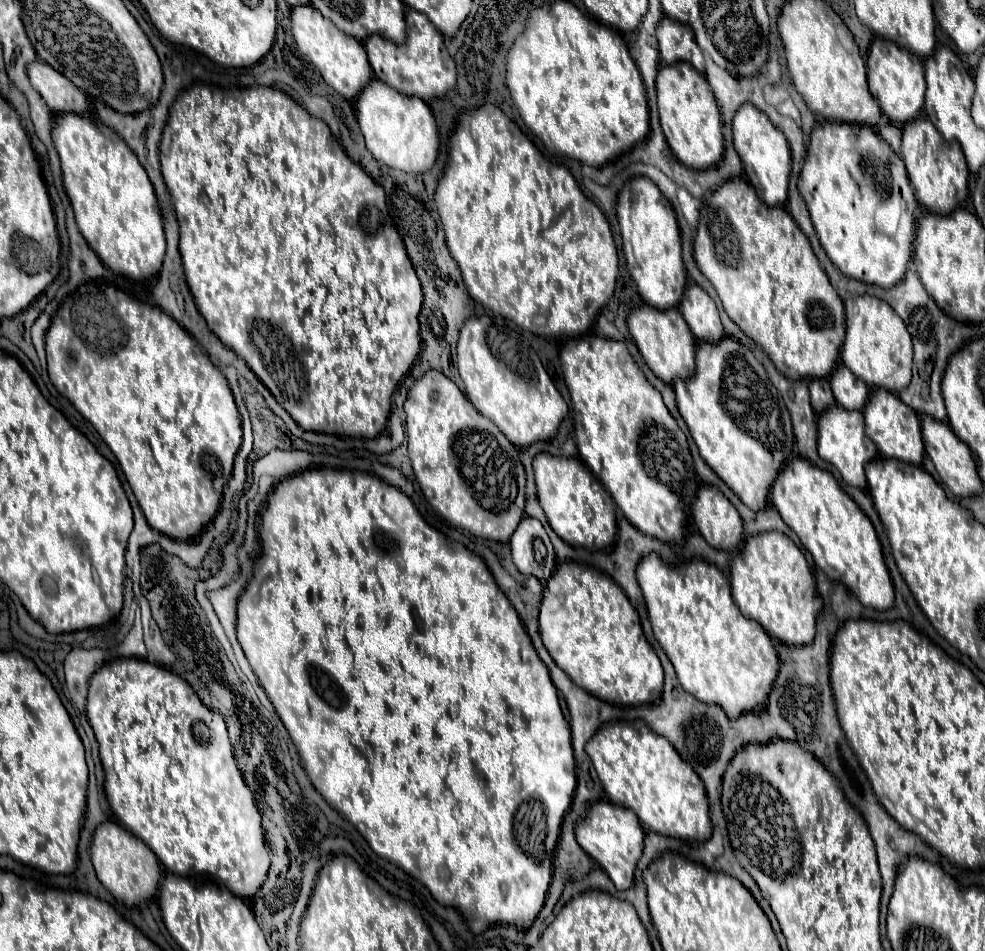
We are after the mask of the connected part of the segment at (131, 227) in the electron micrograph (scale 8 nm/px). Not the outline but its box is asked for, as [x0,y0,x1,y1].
[53,114,165,280]

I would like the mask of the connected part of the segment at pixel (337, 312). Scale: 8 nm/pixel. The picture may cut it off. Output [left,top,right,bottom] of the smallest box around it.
[159,86,421,438]

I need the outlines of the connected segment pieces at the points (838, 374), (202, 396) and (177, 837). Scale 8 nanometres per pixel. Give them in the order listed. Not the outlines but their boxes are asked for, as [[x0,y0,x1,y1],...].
[[831,366,869,410],[45,282,241,540],[87,658,269,898]]

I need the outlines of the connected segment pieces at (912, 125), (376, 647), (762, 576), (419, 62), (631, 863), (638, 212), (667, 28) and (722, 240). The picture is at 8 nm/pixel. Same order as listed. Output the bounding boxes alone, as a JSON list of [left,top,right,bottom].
[[901,118,969,214],[237,468,577,934],[731,532,823,646],[365,10,455,102],[575,800,645,890],[617,178,687,310],[657,18,705,74],[695,178,845,380]]

